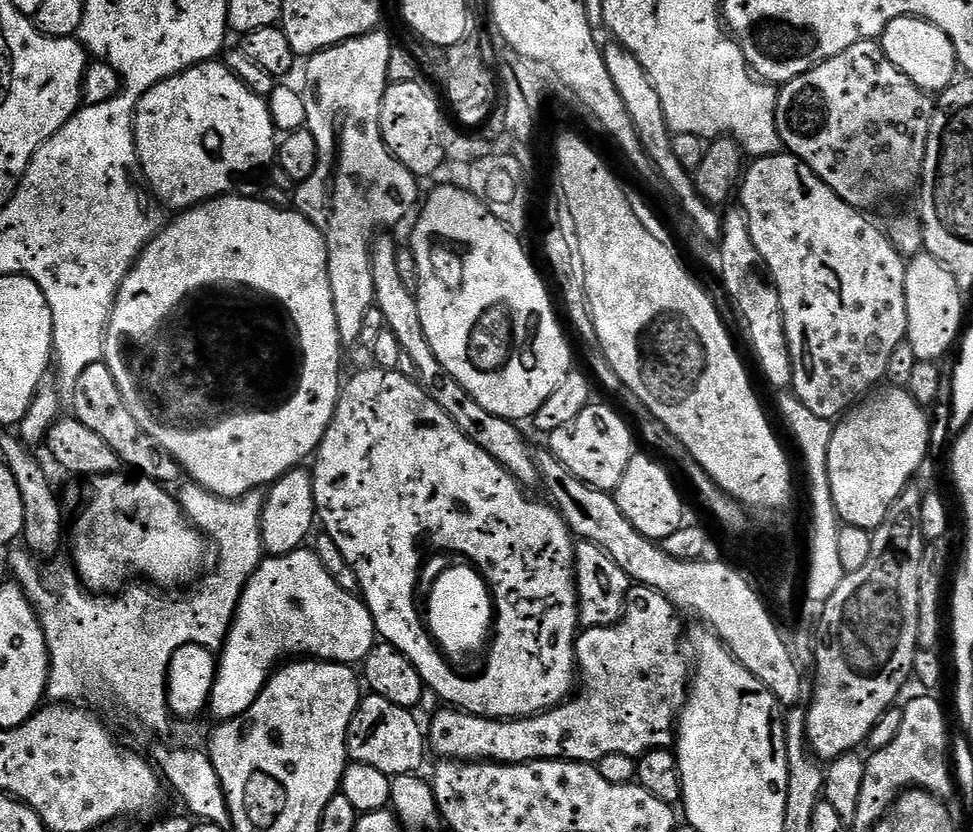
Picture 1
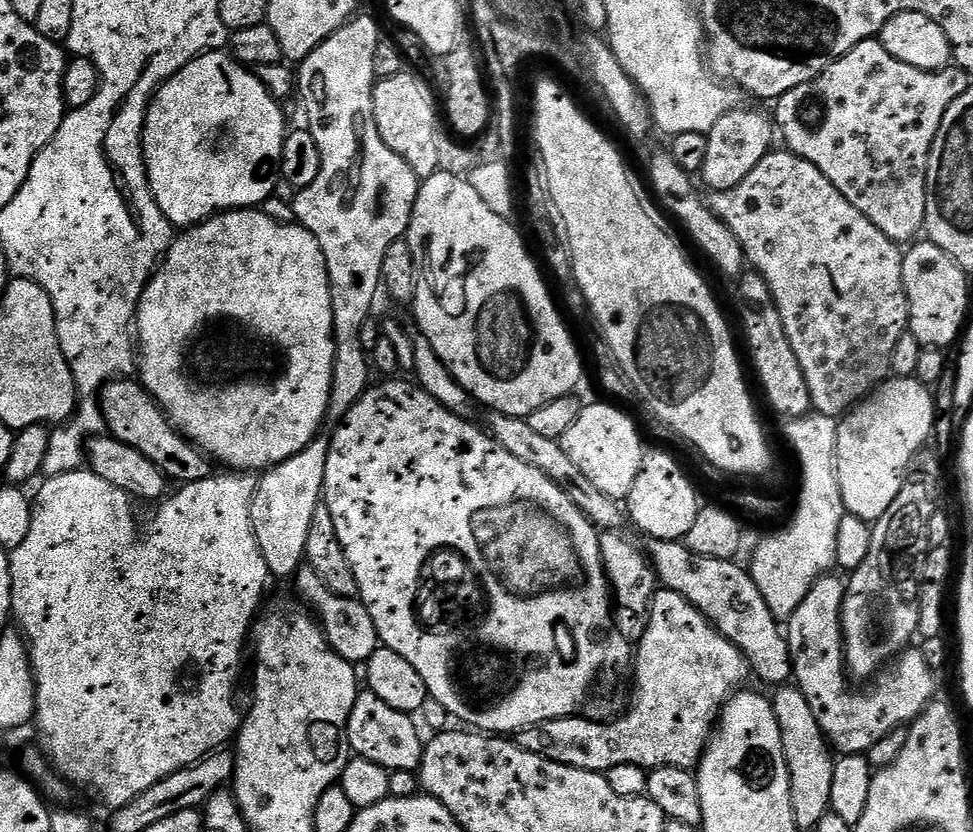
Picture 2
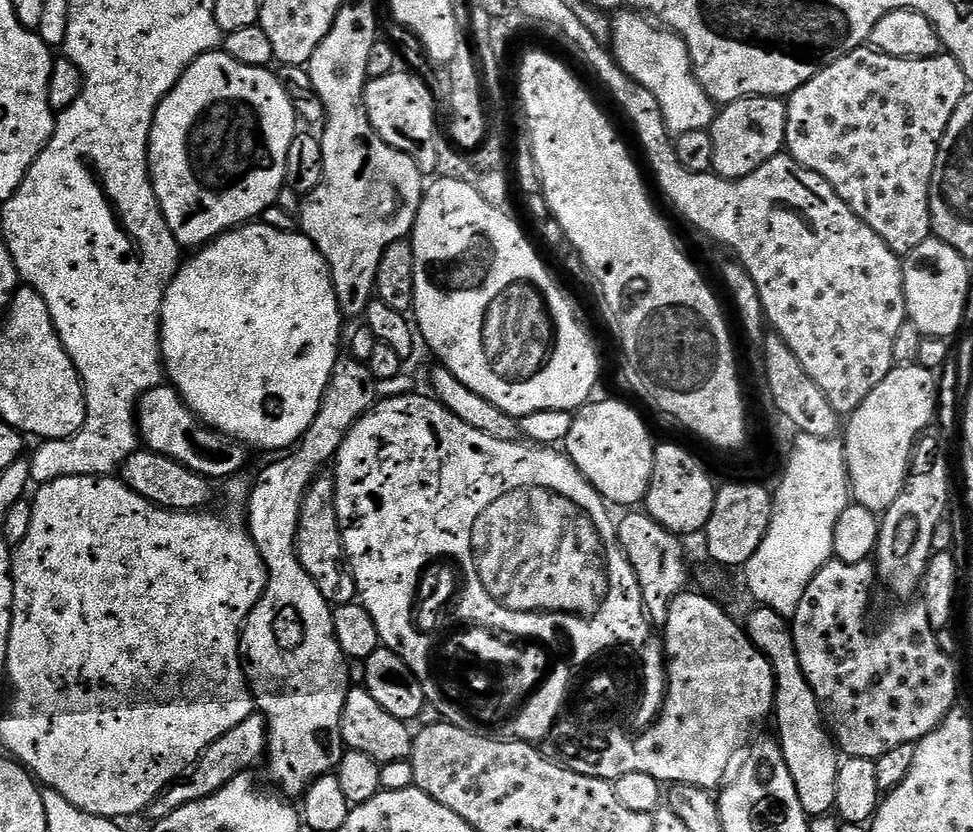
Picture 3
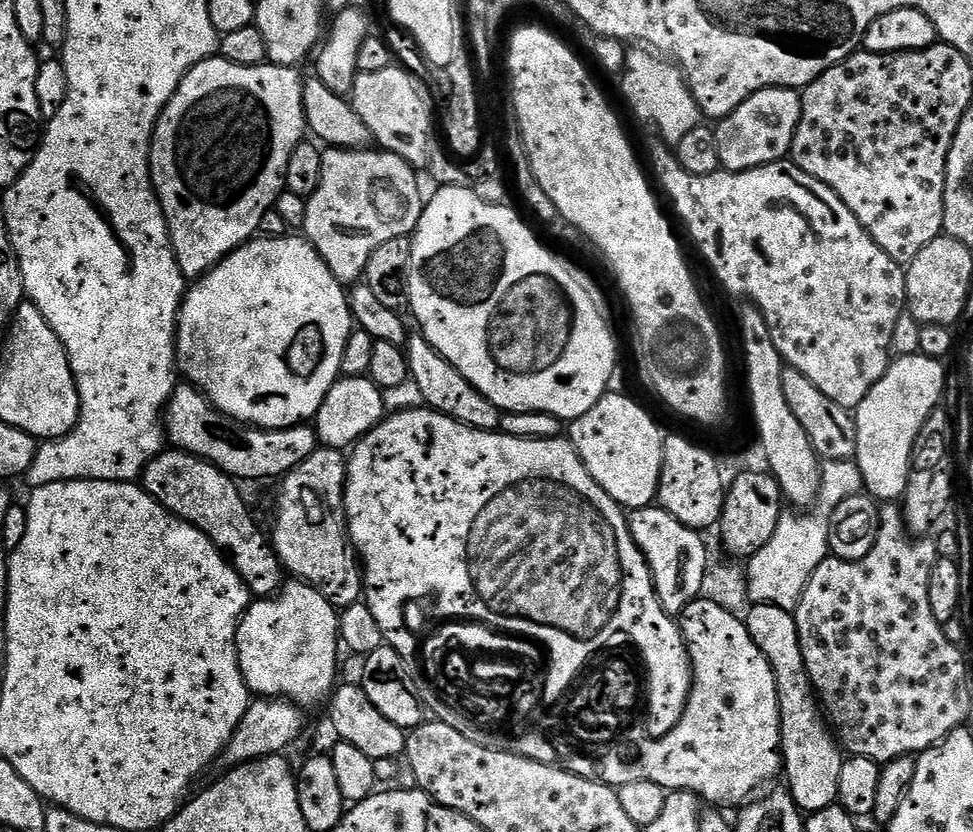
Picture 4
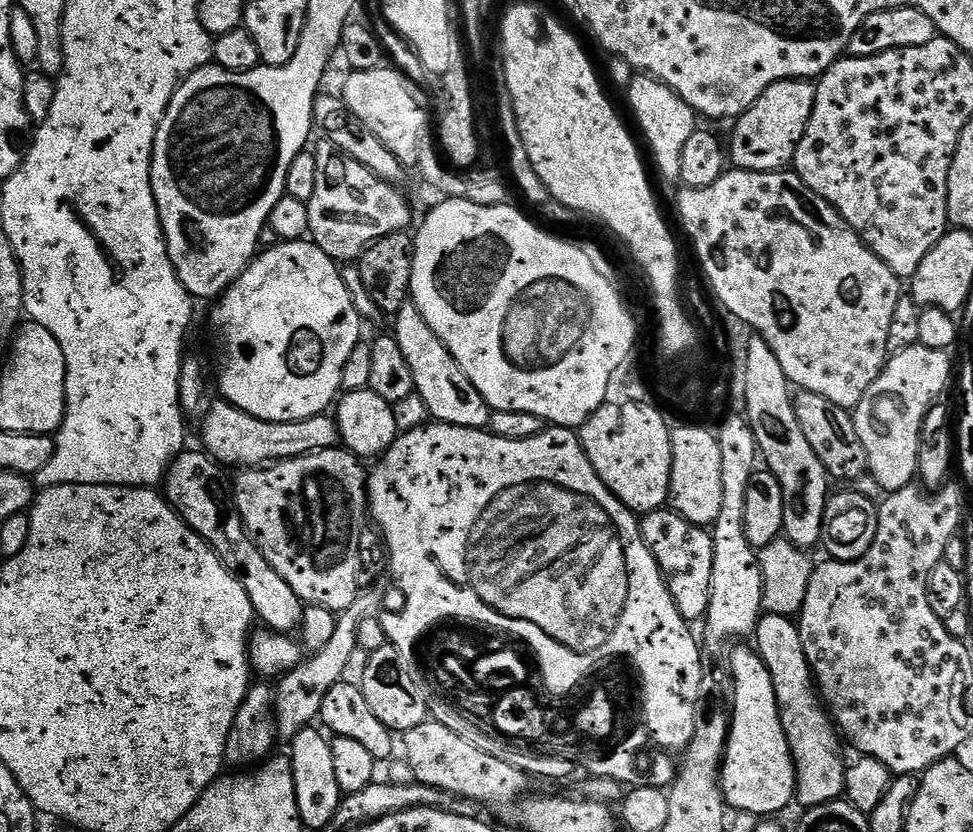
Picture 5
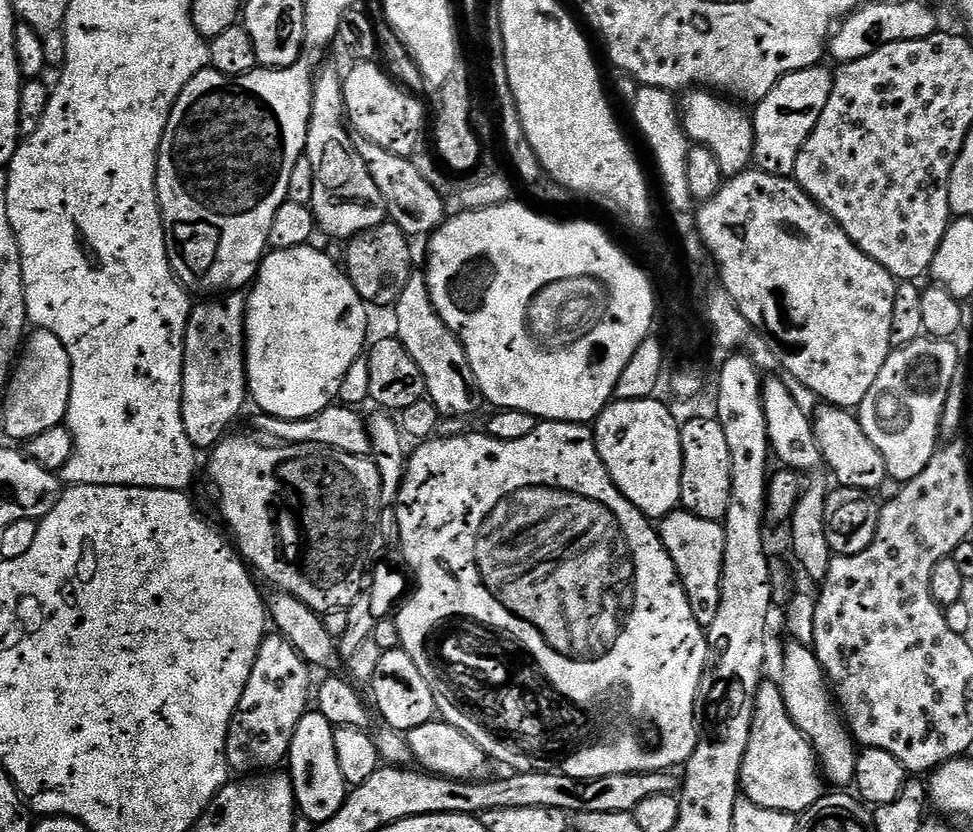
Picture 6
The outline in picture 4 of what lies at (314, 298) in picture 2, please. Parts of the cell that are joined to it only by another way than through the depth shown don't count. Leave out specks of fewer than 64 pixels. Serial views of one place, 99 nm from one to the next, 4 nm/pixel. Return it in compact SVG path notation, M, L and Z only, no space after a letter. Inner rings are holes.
M284 234L288 236L268 236L265 240L261 238L253 238L247 244L243 244L241 248L236 248L222 262L218 262L210 269L205 276L199 277L195 281L196 284L187 289L184 294L184 301L180 303L180 318L176 321L176 363L178 372L187 383L199 388L201 392L207 396L208 401L214 405L216 409L230 417L231 420L238 420L242 424L251 424L258 428L293 428L295 424L302 424L311 421L315 417L316 412L322 406L322 402L326 398L326 394L330 394L330 386L334 386L334 382L340 379L340 367L342 366L342 350L346 350L346 342L350 338L350 334L354 330L354 321L352 318L352 310L350 307L350 296L346 291L345 285L339 284L334 278L334 274L330 274L330 270L326 266L326 262L318 254L318 250L309 240L300 234Z

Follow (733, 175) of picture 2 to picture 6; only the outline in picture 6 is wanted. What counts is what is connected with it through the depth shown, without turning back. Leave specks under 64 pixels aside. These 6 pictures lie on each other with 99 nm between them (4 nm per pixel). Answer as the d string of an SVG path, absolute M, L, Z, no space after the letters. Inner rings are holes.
M824 66L791 72L781 76L770 94L766 94L766 98L755 105L751 113L754 132L752 164L757 169L774 176L791 177L795 173L798 154L806 138L810 138L818 118L822 118L826 102L830 100L832 77L833 73L827 72Z

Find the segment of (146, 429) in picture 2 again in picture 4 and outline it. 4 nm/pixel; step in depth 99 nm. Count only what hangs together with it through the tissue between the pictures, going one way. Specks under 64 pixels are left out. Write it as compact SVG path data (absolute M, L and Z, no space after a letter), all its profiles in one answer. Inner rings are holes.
M187 382L177 383L176 389L168 399L162 421L167 439L173 449L201 456L203 460L218 466L218 470L240 482L268 480L271 476L283 478L298 466L302 466L302 462L306 462L306 458L310 458L310 454L314 454L318 447L316 429L311 423L295 424L293 428L258 428L251 424L242 424L225 416L208 401L207 396L199 388Z

